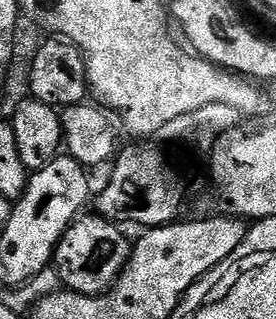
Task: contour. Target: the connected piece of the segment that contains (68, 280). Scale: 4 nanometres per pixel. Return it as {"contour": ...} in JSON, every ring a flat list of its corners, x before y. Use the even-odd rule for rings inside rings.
{"contour":[[97,215,86,216,79,216,70,224,68,231,64,231,60,243,54,248,52,268,69,292,99,297,102,293,108,293,121,275,130,257,132,241,118,230,121,228,115,222]]}

